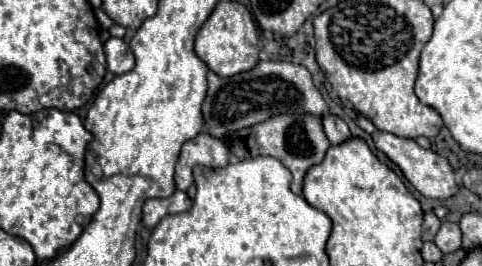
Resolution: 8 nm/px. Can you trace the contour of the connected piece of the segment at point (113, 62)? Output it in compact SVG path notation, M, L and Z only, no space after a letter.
M109 38L105 42L105 56L107 56L107 68L113 74L125 74L135 66L133 52L127 42L121 38Z

